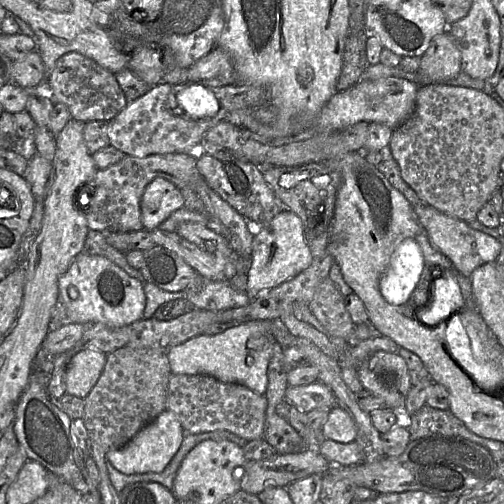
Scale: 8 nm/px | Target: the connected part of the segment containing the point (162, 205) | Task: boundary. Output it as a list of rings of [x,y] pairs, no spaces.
[[[158,177],[143,192],[140,211],[145,230],[157,229],[176,210],[184,207],[181,190],[170,180]]]

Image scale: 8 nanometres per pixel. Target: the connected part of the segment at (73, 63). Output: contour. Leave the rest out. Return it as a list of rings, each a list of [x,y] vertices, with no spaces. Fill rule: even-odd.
[[[69,52],[61,56],[55,69],[41,86],[46,89],[54,104],[65,104],[71,118],[85,123],[94,120],[109,121],[128,104],[116,75],[78,52]]]

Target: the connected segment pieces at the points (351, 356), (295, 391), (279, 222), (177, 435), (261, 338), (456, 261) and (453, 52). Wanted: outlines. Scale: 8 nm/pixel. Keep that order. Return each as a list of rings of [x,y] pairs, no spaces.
[[[382,335],[352,343],[353,345],[340,356],[338,363],[342,380],[356,394],[365,389],[358,377],[359,365],[378,351],[398,352],[399,346],[392,339]]]
[[[319,381],[307,386],[289,386],[285,392],[285,401],[302,412],[327,409],[337,405],[333,392]]]
[[[283,209],[268,224],[262,226],[261,232],[259,235],[256,235],[258,232],[258,229],[252,228],[254,240],[247,283],[247,295],[250,301],[256,299],[260,292],[278,287],[286,281],[294,278],[308,268],[313,262],[311,250],[304,236],[302,220],[290,209]]]
[[[164,410],[152,422],[141,429],[124,447],[107,452],[106,459],[119,472],[143,474],[163,471],[177,453],[183,440],[183,428],[177,416]]]
[[[251,320],[221,334],[191,338],[172,348],[168,352],[168,361],[172,374],[208,375],[223,383],[239,384],[265,395],[274,341],[271,321]]]
[[[430,205],[416,206],[414,210],[434,248],[449,259],[460,275],[470,278],[476,268],[495,263],[498,259],[503,246],[500,240],[475,230],[468,222],[447,215]]]
[[[447,29],[435,36],[427,51],[421,56],[415,82],[419,87],[444,84],[461,72],[461,52]]]

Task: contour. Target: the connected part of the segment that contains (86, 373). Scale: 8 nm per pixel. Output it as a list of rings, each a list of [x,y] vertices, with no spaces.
[[[94,349],[76,353],[69,361],[64,375],[66,394],[84,399],[98,381],[106,355]]]

